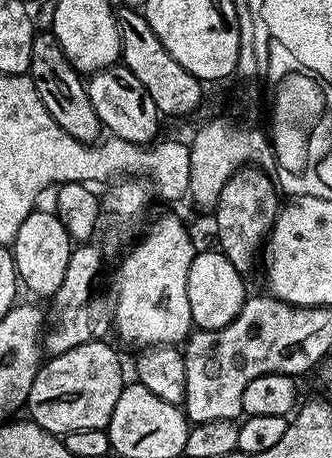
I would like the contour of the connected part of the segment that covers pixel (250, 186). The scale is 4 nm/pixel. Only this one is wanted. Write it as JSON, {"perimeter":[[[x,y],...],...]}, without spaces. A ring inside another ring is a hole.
{"perimeter":[[[240,167],[239,170],[223,185],[219,201],[215,208],[217,214],[216,246],[242,273],[249,273],[253,266],[258,266],[259,256],[269,237],[269,230],[275,225],[279,210],[279,187],[274,176],[262,167]]]}

